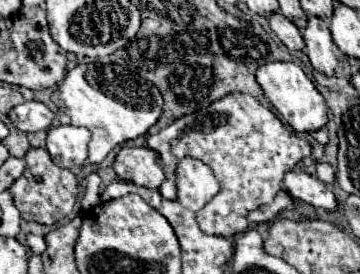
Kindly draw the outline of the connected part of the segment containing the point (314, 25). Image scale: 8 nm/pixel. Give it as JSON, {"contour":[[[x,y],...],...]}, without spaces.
{"contour":[[[308,17],[308,25],[302,31],[302,37],[306,41],[306,55],[312,67],[328,77],[334,75],[338,59],[336,59],[334,41],[330,37],[328,21],[322,17]]]}

